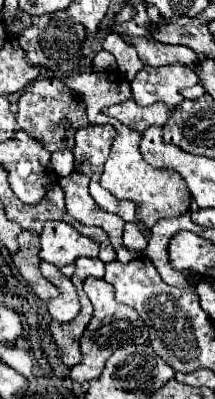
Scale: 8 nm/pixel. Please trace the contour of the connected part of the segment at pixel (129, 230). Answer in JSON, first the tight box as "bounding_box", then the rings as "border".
{"bounding_box":[122,222,148,254],"border":[[[126,222],[122,242],[124,242],[124,246],[126,246],[130,252],[136,252],[136,254],[144,252],[144,248],[146,248],[146,244],[148,244],[148,240],[142,238],[142,234],[140,234],[140,230],[134,226],[134,222]]]}

